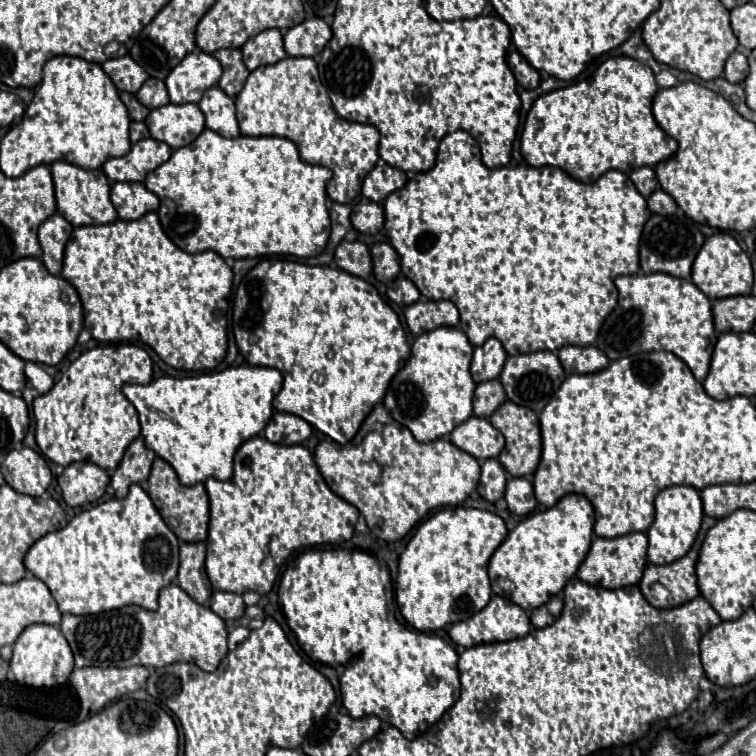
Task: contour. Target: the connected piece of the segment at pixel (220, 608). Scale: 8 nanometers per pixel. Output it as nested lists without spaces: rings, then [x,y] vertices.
[[[214,591],[212,595],[212,603],[210,609],[220,615],[224,621],[228,619],[240,619],[244,615],[244,601],[240,595],[236,593],[226,593],[226,591]]]

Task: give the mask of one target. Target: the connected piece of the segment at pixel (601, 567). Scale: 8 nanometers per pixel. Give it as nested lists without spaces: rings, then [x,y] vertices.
[[[630,533],[630,535],[622,535],[622,537],[614,537],[614,539],[594,537],[590,553],[584,559],[584,563],[580,565],[576,575],[588,585],[606,587],[606,589],[620,589],[620,587],[628,587],[628,585],[638,585],[642,579],[642,573],[648,565],[646,549],[648,549],[646,533]]]

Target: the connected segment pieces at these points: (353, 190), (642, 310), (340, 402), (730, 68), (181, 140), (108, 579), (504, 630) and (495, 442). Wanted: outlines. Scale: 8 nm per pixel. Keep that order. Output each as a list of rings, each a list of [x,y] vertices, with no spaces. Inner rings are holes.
[[[286,57],[274,65],[254,69],[236,95],[236,117],[242,135],[286,137],[296,143],[302,161],[328,167],[334,175],[326,191],[336,203],[350,203],[378,161],[380,133],[372,125],[344,121],[334,113],[320,83],[316,61],[310,57]]]
[[[638,273],[638,275],[626,275],[626,277],[616,277],[616,287],[618,287],[618,305],[616,309],[608,315],[608,319],[604,321],[596,347],[602,349],[612,361],[620,359],[624,355],[636,355],[636,353],[650,353],[650,351],[670,351],[676,357],[680,357],[690,371],[694,373],[694,377],[702,383],[708,375],[710,369],[710,357],[716,345],[716,331],[714,331],[714,323],[712,323],[712,303],[710,299],[700,293],[700,289],[696,289],[696,285],[692,285],[692,281],[686,279],[678,279],[672,277],[668,273]]]
[[[264,259],[246,273],[234,295],[232,331],[240,353],[250,365],[266,365],[282,373],[284,383],[274,397],[274,407],[306,419],[342,445],[352,441],[368,413],[382,403],[392,377],[410,357],[400,319],[376,287],[342,269],[310,267],[288,259]]]
[[[734,51],[728,61],[726,61],[726,69],[724,69],[724,77],[730,81],[730,83],[742,83],[748,75],[748,61],[746,61],[746,55]]]
[[[196,103],[162,105],[146,117],[150,135],[156,141],[168,143],[172,149],[190,145],[204,131],[204,113]]]
[[[130,485],[124,499],[108,499],[92,509],[86,509],[78,513],[64,529],[52,531],[38,539],[28,549],[24,565],[34,577],[48,585],[62,613],[92,615],[126,605],[140,605],[156,611],[160,589],[168,587],[178,573],[178,537],[164,523],[150,495],[140,485]]]
[[[494,595],[490,603],[466,621],[458,621],[450,629],[450,637],[456,645],[474,647],[480,643],[512,641],[530,633],[530,619],[516,603]]]
[[[472,415],[450,433],[450,441],[478,461],[496,459],[504,449],[504,435],[488,419]]]

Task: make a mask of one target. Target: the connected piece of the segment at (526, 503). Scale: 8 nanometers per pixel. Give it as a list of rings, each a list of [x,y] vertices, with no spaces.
[[[512,477],[506,485],[506,501],[508,501],[508,509],[514,515],[530,515],[530,511],[538,503],[536,497],[534,497],[532,479]]]

